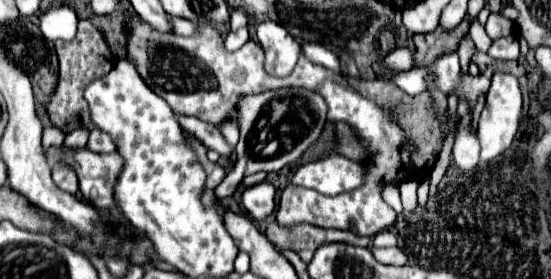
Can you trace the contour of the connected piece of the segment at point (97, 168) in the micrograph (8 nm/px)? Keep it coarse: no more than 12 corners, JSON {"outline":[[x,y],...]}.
{"outline":[[51,148],[49,160],[75,168],[81,192],[97,210],[115,208],[123,158]]}

